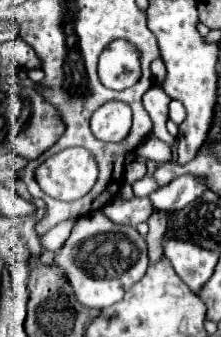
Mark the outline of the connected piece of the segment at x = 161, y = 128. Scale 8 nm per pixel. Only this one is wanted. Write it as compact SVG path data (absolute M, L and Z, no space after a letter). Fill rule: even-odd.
M154 85L146 95L144 95L144 107L148 109L150 119L154 121L154 129L152 133L162 139L164 143L168 143L170 147L174 145L174 137L168 133L166 129L166 121L168 121L168 103L170 97L162 91L162 87Z

